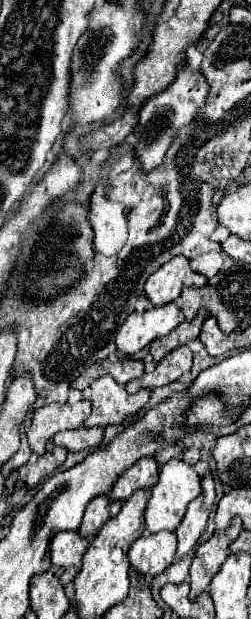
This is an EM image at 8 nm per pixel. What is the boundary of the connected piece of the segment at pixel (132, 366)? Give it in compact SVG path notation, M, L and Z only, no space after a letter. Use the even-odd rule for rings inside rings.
M119 359L119 361L111 361L111 363L107 365L107 373L109 373L119 385L125 385L125 383L129 383L131 379L143 377L145 365L143 365L141 359Z

